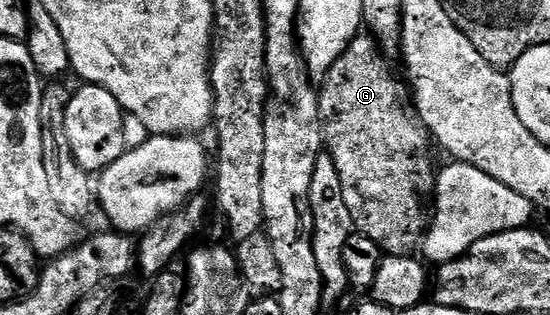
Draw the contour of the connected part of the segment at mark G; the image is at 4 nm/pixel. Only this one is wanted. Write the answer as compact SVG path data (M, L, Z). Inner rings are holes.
M358 35L349 43L322 82L319 93L319 111L329 119L325 125L325 149L336 162L342 163L339 170L345 203L349 203L355 219L355 229L364 237L373 239L384 254L406 256L411 245L418 246L425 233L425 217L419 209L415 209L415 201L407 197L411 189L434 190L437 173L431 170L431 161L423 157L427 153L429 134L419 112L409 100L409 89L395 78L391 65L387 61L379 42L370 35ZM405 160L411 165L402 165Z

